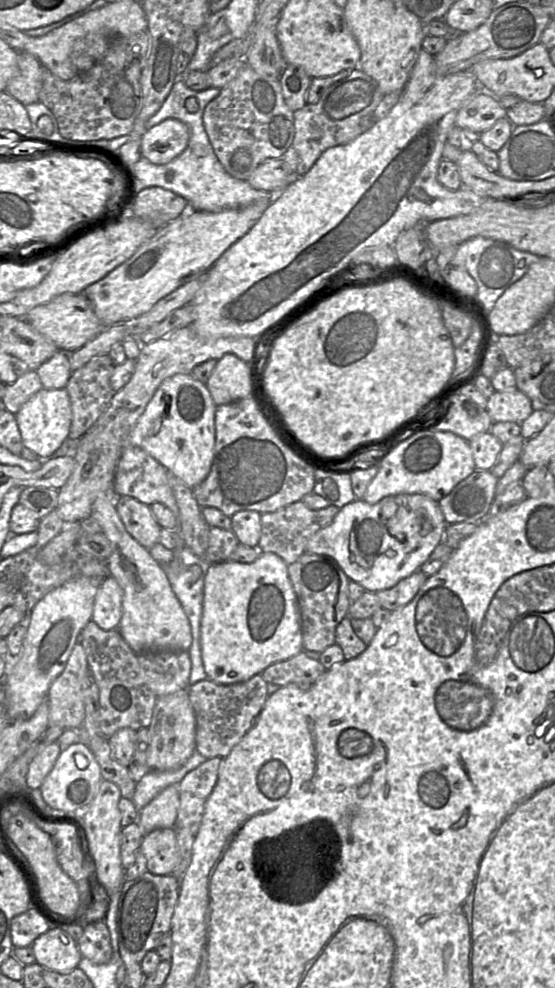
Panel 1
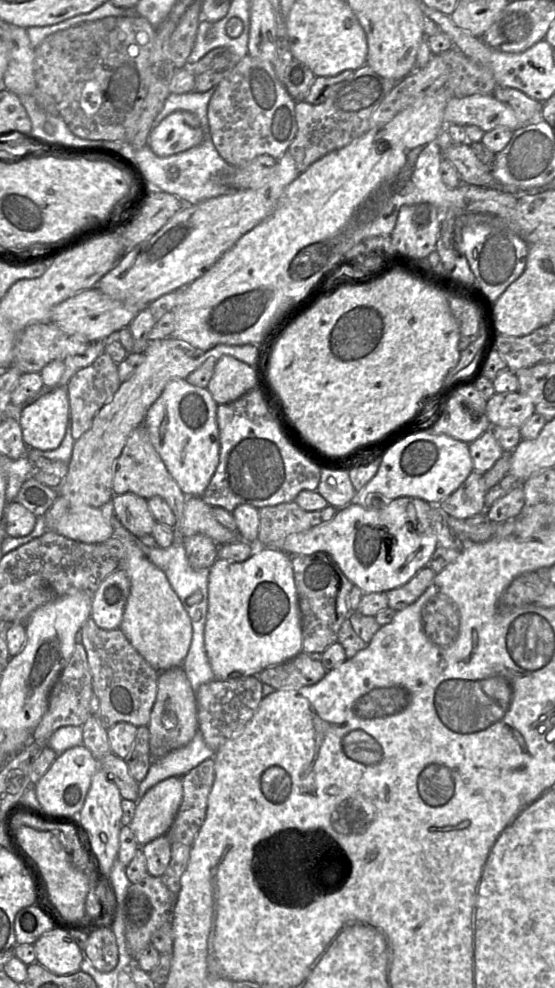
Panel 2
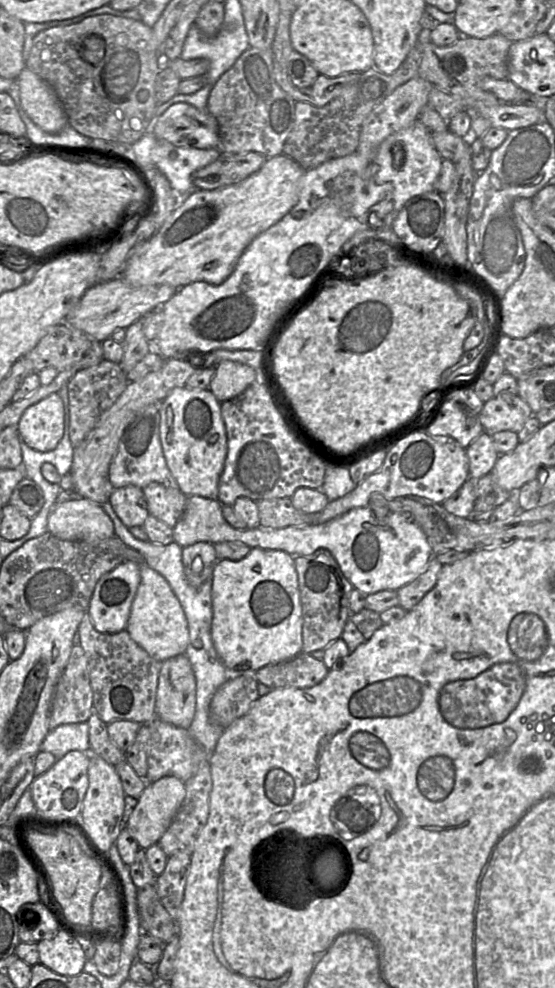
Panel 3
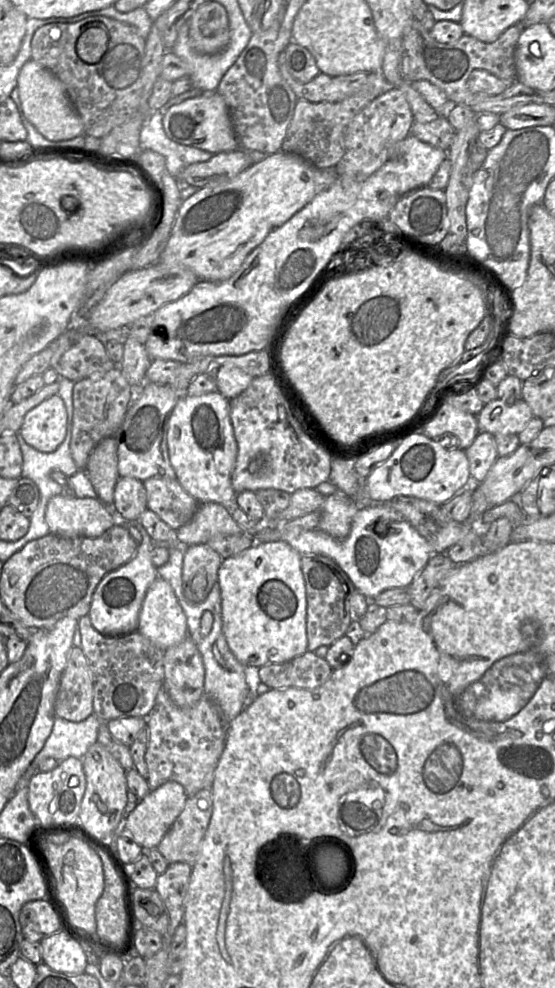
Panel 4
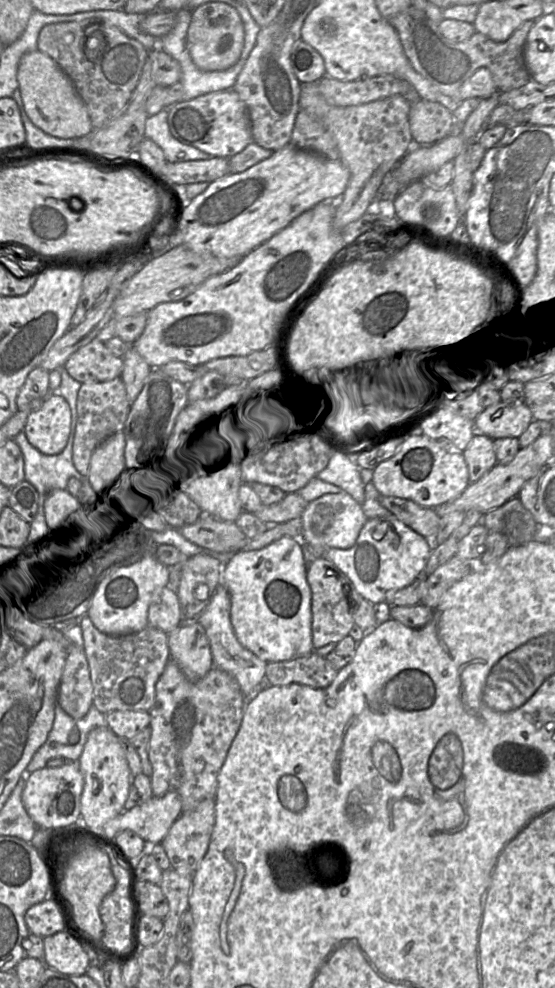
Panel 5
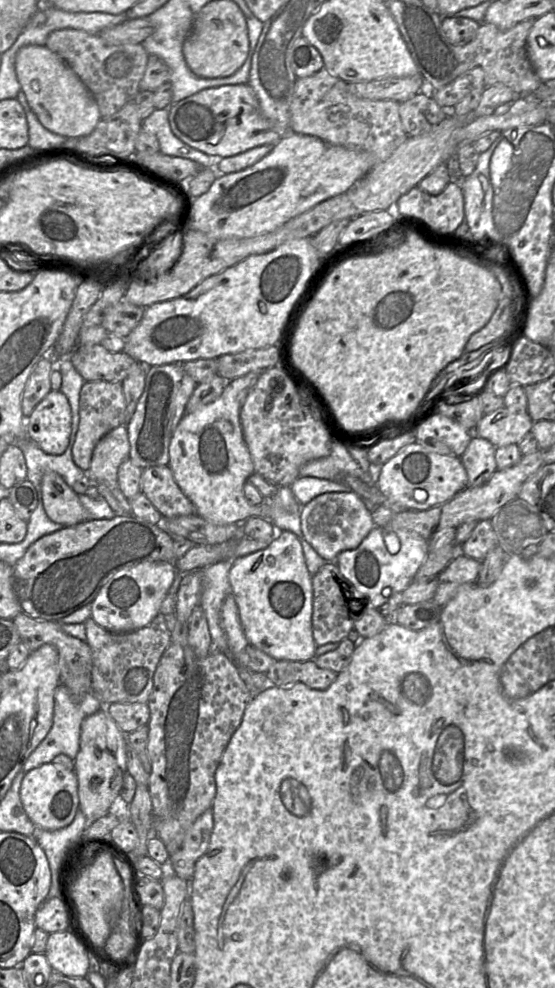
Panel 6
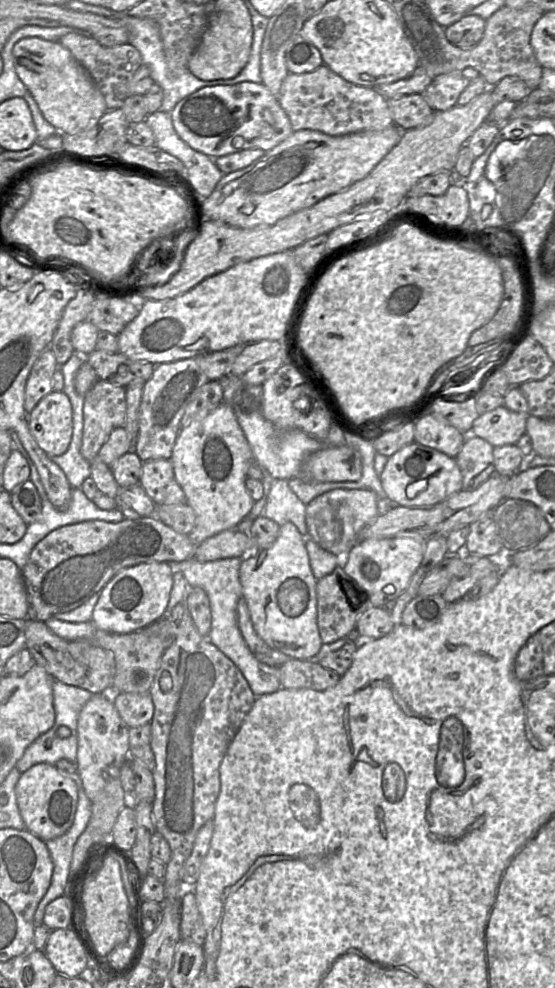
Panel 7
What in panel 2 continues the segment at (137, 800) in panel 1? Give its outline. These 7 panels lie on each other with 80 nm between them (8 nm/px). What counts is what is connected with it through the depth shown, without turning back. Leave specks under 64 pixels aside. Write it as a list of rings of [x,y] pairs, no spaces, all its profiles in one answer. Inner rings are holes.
[[[198,730],[185,746],[173,750],[160,759],[152,759],[146,777],[138,783],[139,798],[157,783],[169,778],[182,778],[204,760],[214,757],[213,751],[204,741]]]

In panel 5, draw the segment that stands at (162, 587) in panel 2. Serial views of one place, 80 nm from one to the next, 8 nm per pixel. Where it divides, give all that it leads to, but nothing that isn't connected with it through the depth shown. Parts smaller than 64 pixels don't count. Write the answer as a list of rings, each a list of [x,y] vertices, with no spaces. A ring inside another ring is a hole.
[[[166,586],[149,606],[148,626],[158,628],[168,634],[181,623],[181,607],[178,596]]]

